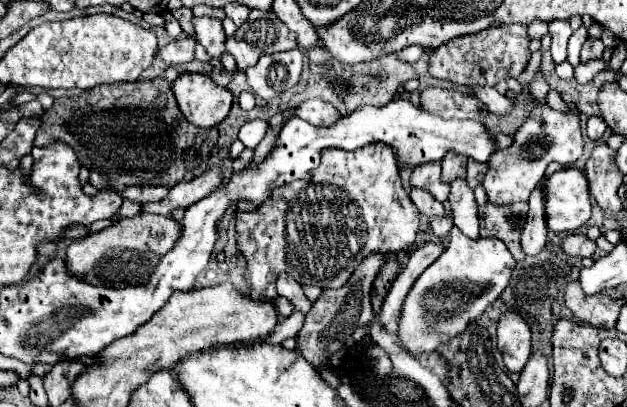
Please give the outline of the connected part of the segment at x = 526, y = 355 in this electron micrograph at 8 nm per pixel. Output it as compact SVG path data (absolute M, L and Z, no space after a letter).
M506 311L498 319L498 351L502 353L504 365L512 373L520 373L530 359L532 331L526 319L516 311Z

